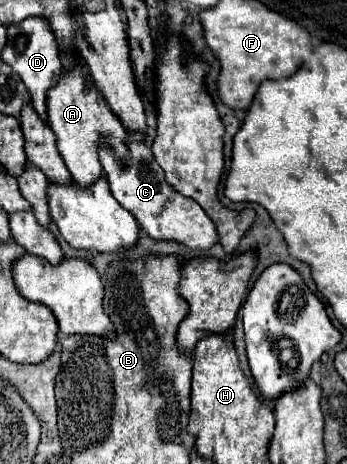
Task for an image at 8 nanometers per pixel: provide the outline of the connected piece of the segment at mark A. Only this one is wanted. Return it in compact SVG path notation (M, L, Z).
M78 70L64 72L62 82L50 90L50 102L48 102L48 118L50 118L50 128L56 134L56 148L66 164L66 168L72 174L72 180L82 186L90 188L98 178L102 178L102 164L98 158L100 144L108 142L110 150L114 150L114 156L120 160L126 160L128 156L128 146L126 138L128 132L122 128L120 120L110 112L102 96L92 90L90 94L84 94L84 78L78 74Z

